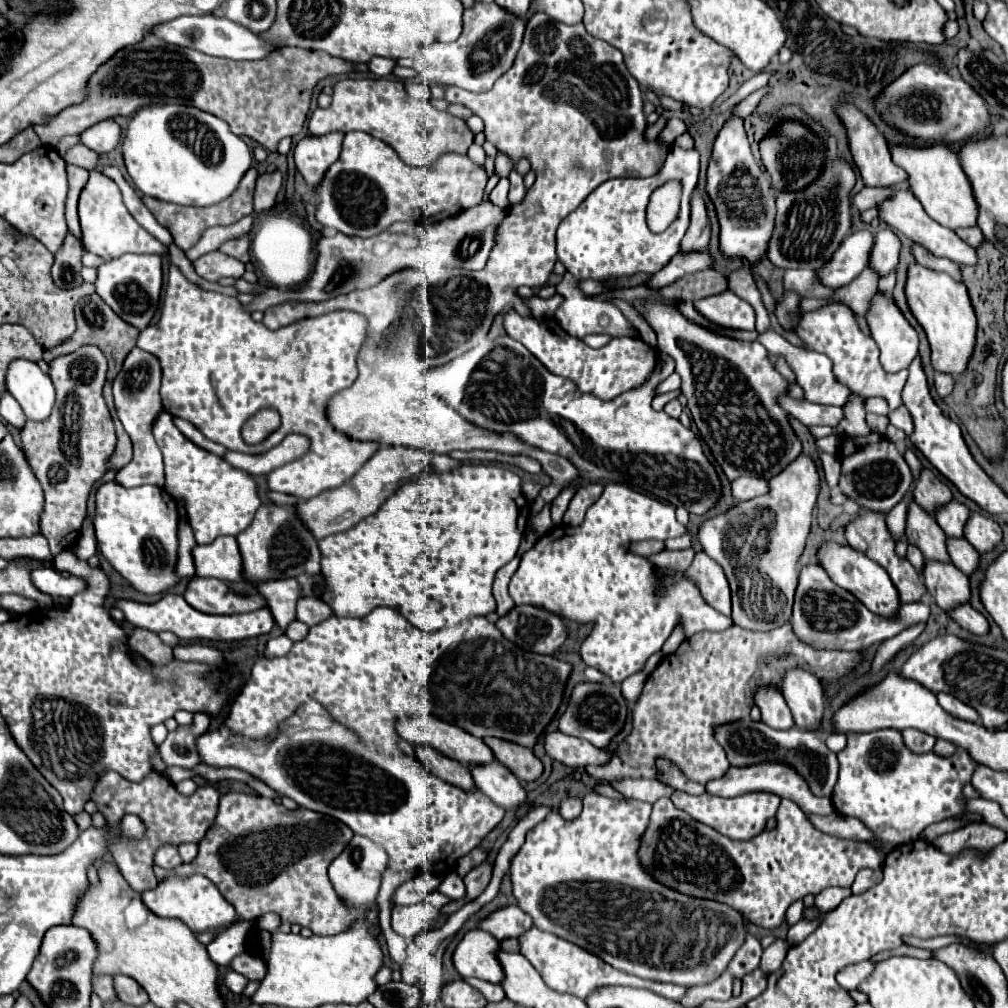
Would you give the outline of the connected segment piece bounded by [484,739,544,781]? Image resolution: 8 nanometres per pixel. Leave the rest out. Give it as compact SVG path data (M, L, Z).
M484 739L484 743L492 747L494 757L506 765L520 781L536 781L542 775L544 765L532 753L532 749L518 747L516 743L506 743L502 739Z

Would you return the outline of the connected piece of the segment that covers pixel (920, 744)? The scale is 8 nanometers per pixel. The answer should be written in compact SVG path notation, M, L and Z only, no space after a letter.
M904 729L902 731L902 737L904 737L904 745L912 751L912 753L930 753L936 739L932 735L926 735L918 729Z

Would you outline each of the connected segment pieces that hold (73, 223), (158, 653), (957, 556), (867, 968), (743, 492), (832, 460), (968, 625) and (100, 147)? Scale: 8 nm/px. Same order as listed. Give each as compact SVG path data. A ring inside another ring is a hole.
M68 165L66 167L66 175L68 175L68 197L66 197L66 223L68 223L68 231L72 231L72 235L82 241L82 233L80 233L80 223L78 223L78 213L76 213L76 203L78 203L78 195L82 191L82 187L86 185L88 179L88 171L76 165Z
M132 629L128 635L128 645L158 667L172 661L172 647L164 645L158 635L152 635L146 629Z
M948 539L948 553L952 563L964 573L964 575L972 575L978 571L980 567L980 555L978 551L974 551L974 547L970 547L970 543L966 539Z
M862 961L862 963L850 965L850 967L846 967L846 971L838 973L838 983L842 987L846 987L848 991L852 991L852 989L858 987L860 981L866 979L866 975L870 975L874 971L876 965L878 965L876 961Z
M742 477L732 481L732 493L738 501L750 501L754 497L766 495L766 491L770 491L770 485L762 477Z
M824 455L822 467L824 467L824 479L826 479L826 483L828 483L830 487L838 487L838 481L840 481L840 475L842 475L840 457Z
M962 605L958 609L954 609L954 613L950 613L950 617L960 623L962 629L974 633L974 635L988 635L990 633L990 625L988 619L978 613L976 609L972 609L972 605Z
M106 119L106 121L100 121L92 127L88 127L80 139L86 147L90 147L92 151L96 153L108 153L108 151L114 151L116 145L120 143L120 137L122 137L122 127L114 121L114 119Z

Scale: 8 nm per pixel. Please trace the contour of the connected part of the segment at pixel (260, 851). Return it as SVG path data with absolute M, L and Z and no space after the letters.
M226 793L220 797L212 827L198 843L196 859L176 867L174 875L208 877L242 919L278 913L282 923L298 923L318 935L334 935L342 933L358 915L342 905L328 881L328 865L352 837L354 831L330 815L302 807L288 811L262 795Z

